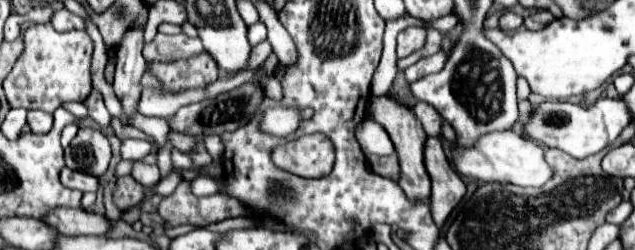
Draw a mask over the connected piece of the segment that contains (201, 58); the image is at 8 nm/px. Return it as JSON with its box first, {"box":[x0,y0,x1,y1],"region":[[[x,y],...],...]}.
{"box":[150,51,218,93],"region":[[[206,51],[190,59],[150,65],[150,73],[168,93],[178,93],[192,87],[208,87],[218,79],[218,71],[216,61]]]}

